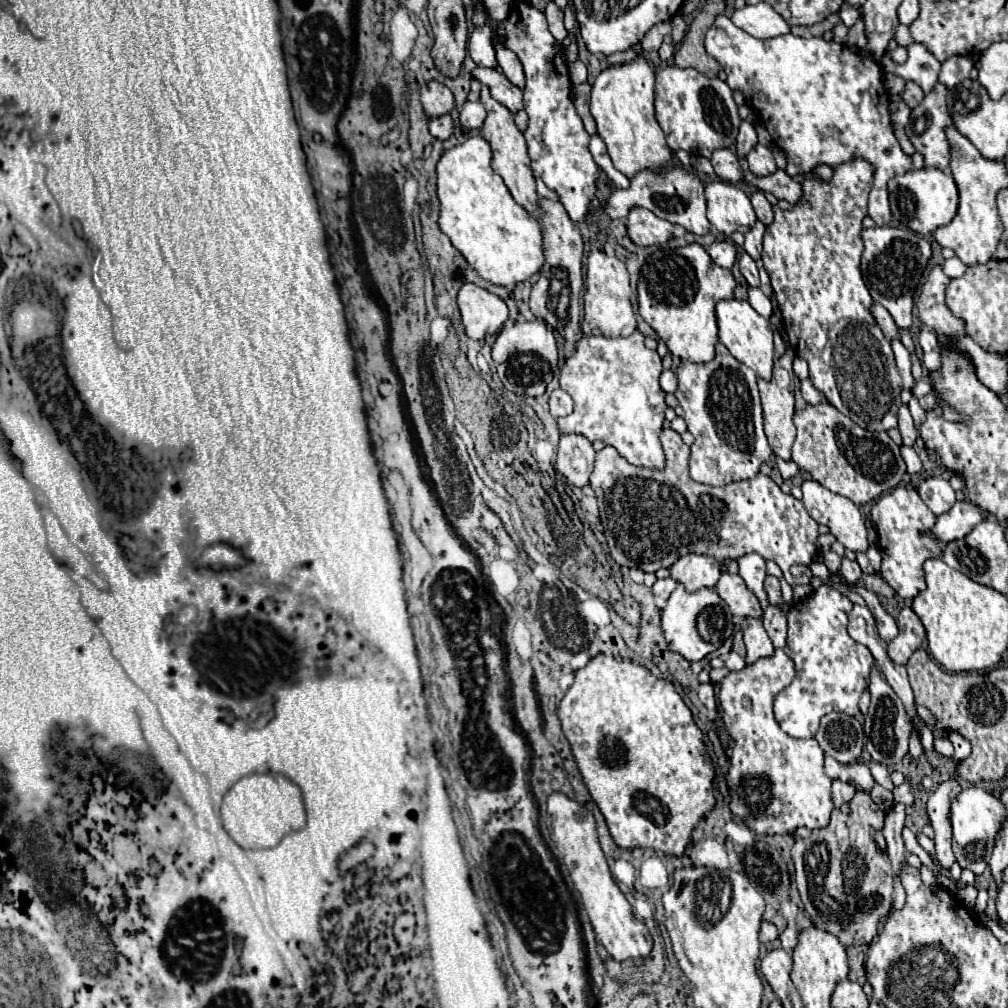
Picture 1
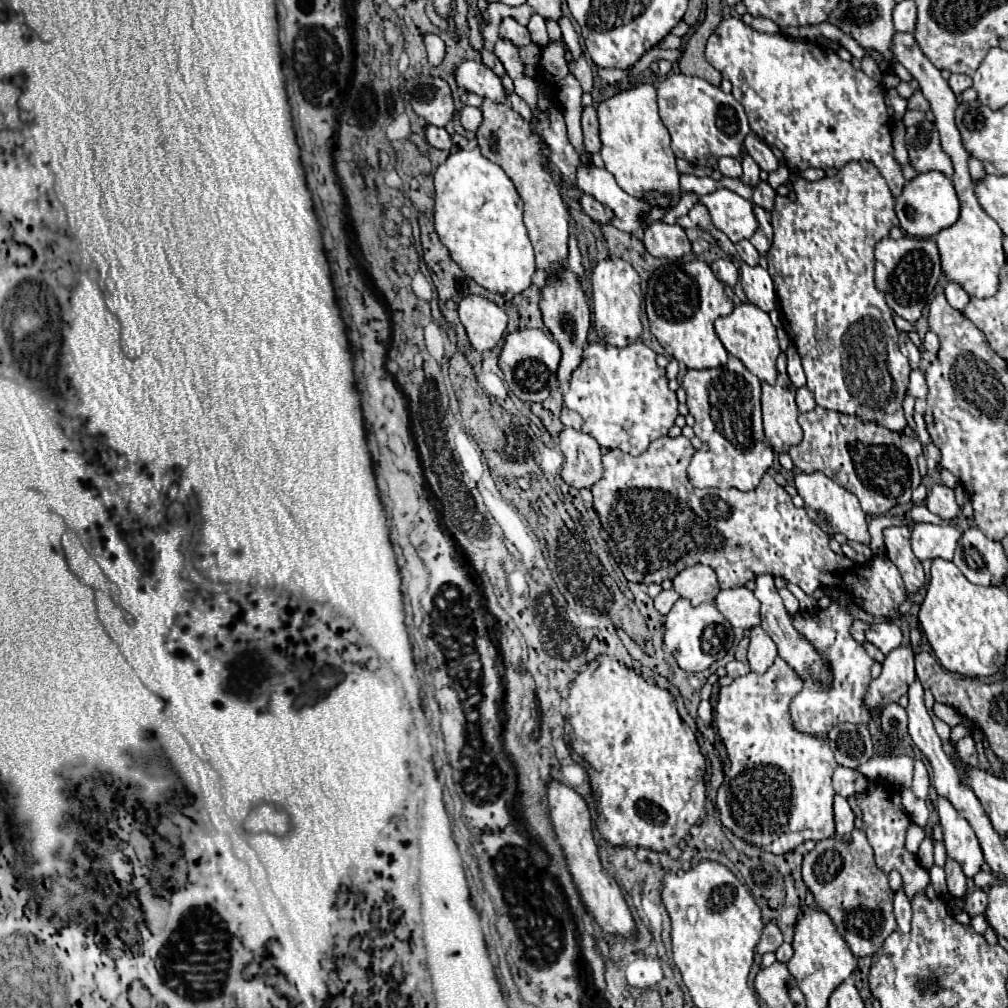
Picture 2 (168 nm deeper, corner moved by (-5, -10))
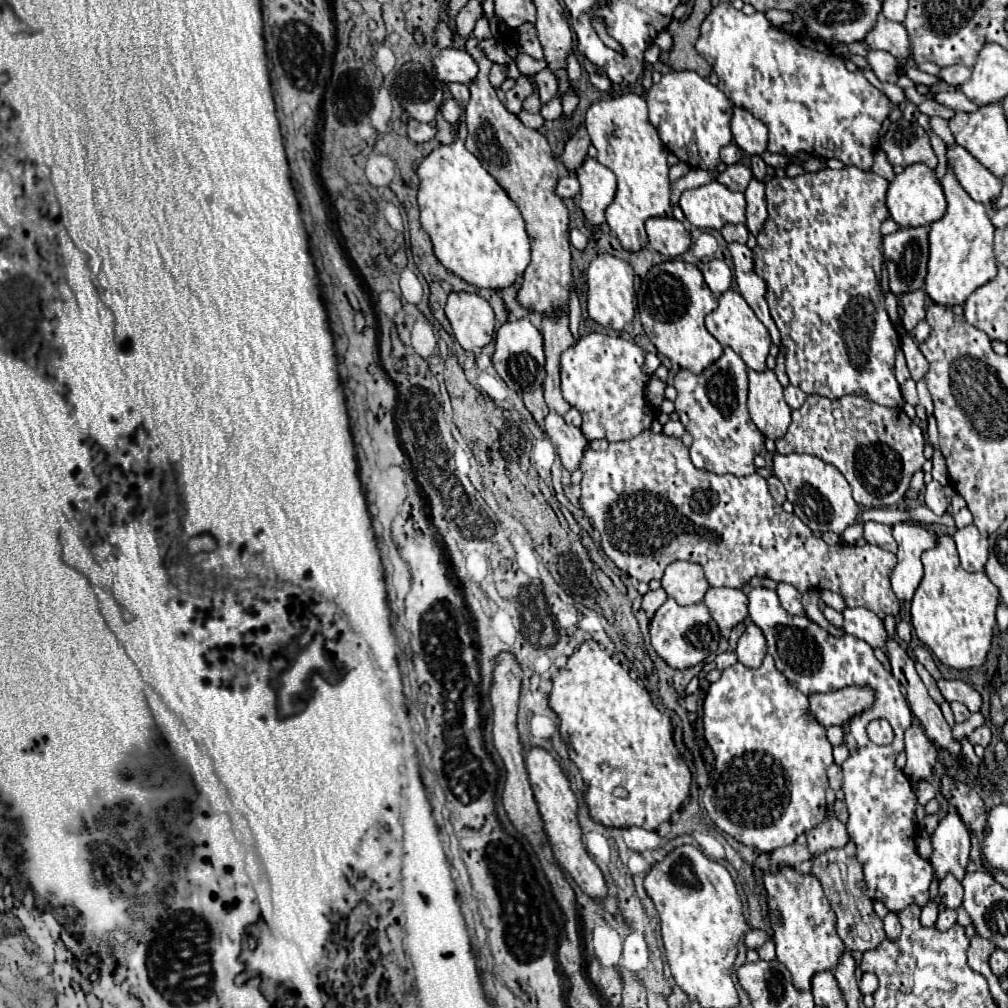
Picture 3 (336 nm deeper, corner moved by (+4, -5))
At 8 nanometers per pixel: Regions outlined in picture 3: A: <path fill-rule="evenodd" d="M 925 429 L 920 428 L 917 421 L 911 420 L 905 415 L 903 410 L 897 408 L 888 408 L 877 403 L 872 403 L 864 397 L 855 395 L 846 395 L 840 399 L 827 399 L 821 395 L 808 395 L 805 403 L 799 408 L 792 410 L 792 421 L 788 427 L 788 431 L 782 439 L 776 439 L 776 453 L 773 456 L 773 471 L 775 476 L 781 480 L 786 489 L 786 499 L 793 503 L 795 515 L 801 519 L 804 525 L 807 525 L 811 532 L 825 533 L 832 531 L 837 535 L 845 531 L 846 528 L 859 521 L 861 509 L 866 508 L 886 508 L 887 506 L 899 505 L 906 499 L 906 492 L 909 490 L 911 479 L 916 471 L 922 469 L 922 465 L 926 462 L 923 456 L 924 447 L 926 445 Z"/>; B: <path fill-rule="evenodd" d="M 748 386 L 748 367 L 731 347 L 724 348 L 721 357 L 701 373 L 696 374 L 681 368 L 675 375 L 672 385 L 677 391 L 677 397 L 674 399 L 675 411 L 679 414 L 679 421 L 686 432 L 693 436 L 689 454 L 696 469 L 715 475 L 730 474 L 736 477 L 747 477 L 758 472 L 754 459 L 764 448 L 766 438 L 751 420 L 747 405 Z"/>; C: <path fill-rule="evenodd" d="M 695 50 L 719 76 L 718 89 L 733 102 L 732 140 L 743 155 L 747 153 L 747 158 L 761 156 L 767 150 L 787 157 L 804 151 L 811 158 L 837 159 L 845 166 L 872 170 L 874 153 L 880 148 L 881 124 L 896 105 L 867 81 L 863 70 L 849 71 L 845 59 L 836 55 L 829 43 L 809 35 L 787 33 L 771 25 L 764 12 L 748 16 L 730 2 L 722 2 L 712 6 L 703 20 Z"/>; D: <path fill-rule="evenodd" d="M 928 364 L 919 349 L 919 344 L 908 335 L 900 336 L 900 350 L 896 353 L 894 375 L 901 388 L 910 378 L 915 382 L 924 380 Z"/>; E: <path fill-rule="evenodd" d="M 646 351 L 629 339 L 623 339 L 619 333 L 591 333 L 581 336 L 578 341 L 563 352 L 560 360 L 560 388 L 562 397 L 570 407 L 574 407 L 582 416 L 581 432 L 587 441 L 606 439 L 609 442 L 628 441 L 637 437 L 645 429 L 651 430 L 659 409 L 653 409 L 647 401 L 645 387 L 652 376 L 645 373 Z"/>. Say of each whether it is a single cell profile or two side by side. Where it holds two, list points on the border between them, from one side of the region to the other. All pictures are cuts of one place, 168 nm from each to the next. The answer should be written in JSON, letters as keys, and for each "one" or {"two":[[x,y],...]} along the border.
{"A":{"two":[[775,453],[813,454],[831,464],[845,479],[851,489],[852,498],[861,508]]},"B":"one","C":{"two":[[734,107],[743,107],[764,124],[767,130],[768,149]]},"D":{"two":[[901,349],[905,363],[910,377]]},"E":"one"}

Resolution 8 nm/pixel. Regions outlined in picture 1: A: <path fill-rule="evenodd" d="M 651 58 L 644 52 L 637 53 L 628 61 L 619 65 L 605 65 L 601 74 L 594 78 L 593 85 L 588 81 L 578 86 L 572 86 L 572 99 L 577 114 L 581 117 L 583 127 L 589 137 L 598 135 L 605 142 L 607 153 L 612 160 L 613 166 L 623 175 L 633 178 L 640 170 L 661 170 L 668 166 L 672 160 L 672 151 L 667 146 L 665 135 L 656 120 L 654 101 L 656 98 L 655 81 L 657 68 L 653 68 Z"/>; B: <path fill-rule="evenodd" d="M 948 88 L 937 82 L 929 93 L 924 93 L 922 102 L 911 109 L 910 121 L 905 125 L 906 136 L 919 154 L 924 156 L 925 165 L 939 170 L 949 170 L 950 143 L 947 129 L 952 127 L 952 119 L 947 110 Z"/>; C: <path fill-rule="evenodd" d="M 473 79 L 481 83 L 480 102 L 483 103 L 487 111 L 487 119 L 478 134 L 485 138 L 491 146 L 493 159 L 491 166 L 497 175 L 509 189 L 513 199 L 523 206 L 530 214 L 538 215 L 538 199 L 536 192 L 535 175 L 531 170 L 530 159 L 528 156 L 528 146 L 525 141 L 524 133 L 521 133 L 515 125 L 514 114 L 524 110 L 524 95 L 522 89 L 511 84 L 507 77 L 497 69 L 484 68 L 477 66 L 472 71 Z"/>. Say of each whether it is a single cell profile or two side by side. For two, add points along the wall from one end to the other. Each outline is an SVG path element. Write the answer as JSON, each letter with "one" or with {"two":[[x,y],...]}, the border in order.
{"A":{"two":[[592,86],[589,95],[589,111],[595,122],[598,134]]},"B":"one","C":{"two":[[482,85],[484,84],[491,96],[502,103],[513,115]]}}

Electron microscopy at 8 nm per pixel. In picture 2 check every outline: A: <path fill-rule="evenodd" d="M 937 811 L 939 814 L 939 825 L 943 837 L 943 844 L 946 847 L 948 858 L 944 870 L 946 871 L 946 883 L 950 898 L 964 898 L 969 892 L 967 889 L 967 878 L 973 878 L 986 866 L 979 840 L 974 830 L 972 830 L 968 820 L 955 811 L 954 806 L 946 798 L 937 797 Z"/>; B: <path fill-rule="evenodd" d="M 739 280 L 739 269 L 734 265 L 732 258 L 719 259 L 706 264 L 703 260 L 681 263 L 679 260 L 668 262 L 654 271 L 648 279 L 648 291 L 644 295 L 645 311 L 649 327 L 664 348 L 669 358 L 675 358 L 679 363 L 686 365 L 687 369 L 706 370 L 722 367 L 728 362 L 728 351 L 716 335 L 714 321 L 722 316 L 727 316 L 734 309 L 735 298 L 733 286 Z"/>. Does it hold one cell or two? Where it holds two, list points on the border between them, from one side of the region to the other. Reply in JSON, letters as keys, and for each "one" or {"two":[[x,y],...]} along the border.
{"A":{"two":[[948,858],[953,859],[967,877]]},"B":{"two":[[711,265],[711,272],[727,286],[732,287]]}}

